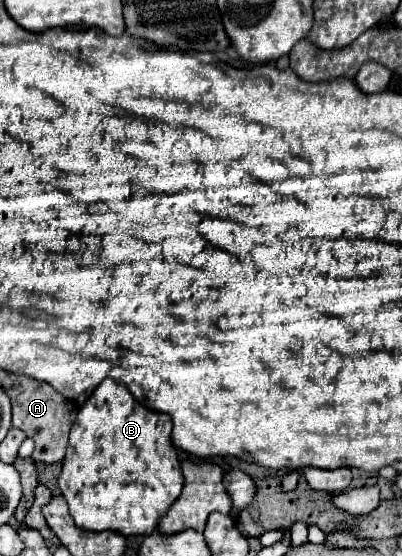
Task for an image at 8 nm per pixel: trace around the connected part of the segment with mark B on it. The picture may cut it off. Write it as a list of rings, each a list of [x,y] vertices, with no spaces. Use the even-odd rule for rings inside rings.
[[[103,381],[79,409],[69,433],[69,447],[59,475],[59,489],[69,505],[77,527],[87,531],[117,531],[129,535],[149,535],[157,529],[161,517],[181,495],[183,475],[177,451],[171,443],[171,417],[145,409],[135,397],[115,381]]]

